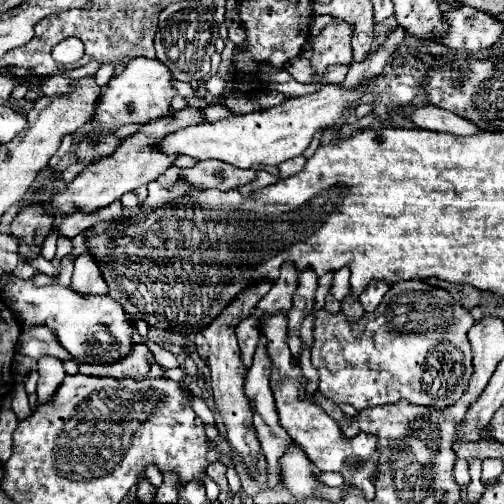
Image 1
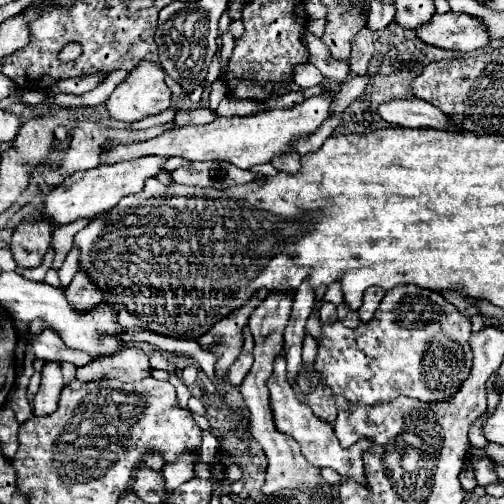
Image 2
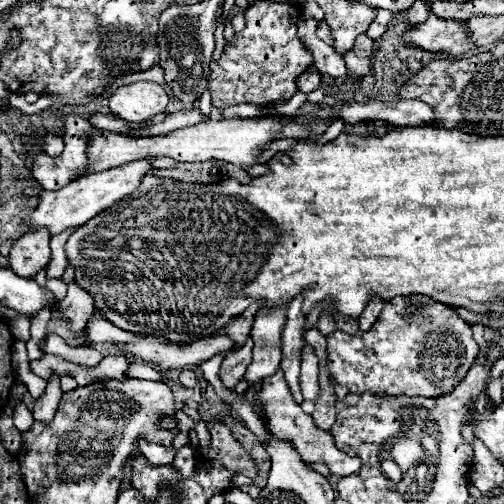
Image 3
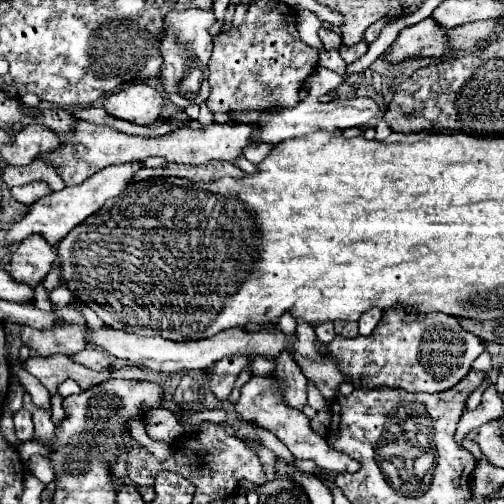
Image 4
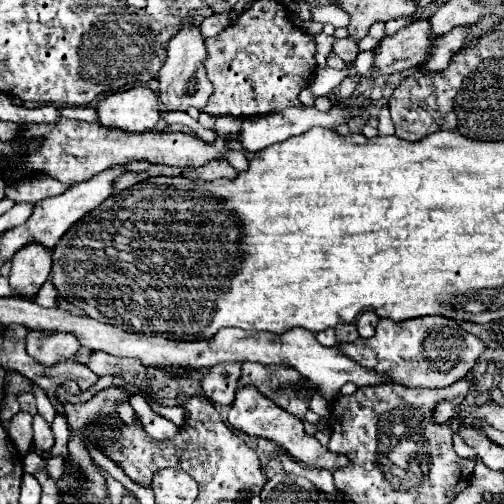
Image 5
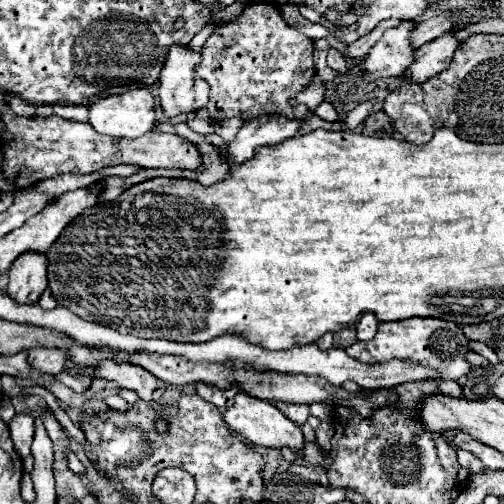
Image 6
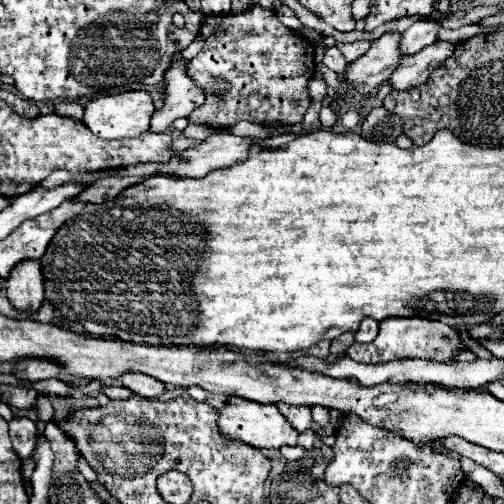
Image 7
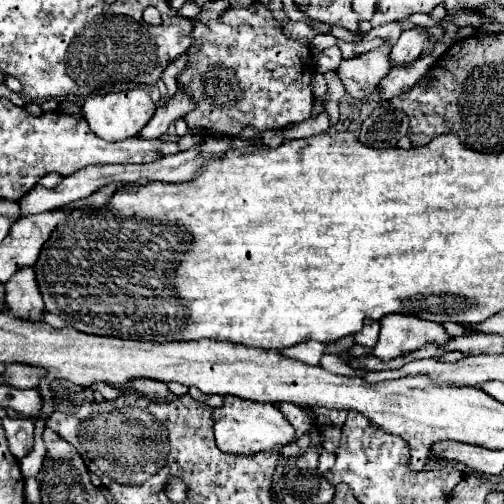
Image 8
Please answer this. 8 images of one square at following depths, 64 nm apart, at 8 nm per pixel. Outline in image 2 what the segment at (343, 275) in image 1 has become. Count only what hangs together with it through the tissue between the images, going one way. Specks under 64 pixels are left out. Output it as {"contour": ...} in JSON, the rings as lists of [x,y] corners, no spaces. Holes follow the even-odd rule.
{"contour":[[[336,280],[328,286],[326,294],[324,294],[324,302],[334,302],[334,304],[340,304],[344,300],[344,294],[342,294],[342,282]]]}

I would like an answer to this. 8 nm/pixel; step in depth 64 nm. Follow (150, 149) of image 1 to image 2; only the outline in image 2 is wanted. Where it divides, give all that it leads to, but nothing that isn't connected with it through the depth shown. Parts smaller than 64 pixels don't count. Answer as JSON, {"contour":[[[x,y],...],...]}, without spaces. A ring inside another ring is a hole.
{"contour":[[[142,156],[142,158],[124,160],[124,162],[116,162],[116,164],[100,164],[92,170],[74,172],[70,178],[66,178],[60,186],[56,186],[48,194],[48,198],[44,202],[44,214],[56,226],[74,222],[78,218],[92,218],[104,210],[114,208],[120,202],[120,198],[134,194],[134,192],[142,192],[144,182],[148,178],[156,178],[162,172],[164,162],[166,162],[166,158],[162,158],[162,156]]]}

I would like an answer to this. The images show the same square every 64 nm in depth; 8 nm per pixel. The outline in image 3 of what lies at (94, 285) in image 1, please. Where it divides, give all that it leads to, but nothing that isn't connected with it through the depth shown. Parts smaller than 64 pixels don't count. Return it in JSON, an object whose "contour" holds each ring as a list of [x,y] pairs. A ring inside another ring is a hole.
{"contour":[[[76,282],[68,284],[68,294],[60,302],[60,308],[64,308],[64,316],[68,316],[68,320],[72,320],[72,328],[84,328],[86,320],[90,316],[94,316],[94,312],[96,312],[92,294],[86,292]]]}

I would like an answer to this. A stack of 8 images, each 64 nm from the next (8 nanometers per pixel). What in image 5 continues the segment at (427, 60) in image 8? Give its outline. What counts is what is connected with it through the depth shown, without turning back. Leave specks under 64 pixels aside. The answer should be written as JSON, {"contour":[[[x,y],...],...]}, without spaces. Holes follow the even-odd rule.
{"contour":[[[458,26],[452,28],[452,32],[438,36],[436,44],[434,44],[434,56],[422,66],[422,70],[430,72],[430,70],[440,70],[444,68],[444,64],[448,64],[448,60],[464,48],[464,44],[470,44],[470,28],[472,26]]]}

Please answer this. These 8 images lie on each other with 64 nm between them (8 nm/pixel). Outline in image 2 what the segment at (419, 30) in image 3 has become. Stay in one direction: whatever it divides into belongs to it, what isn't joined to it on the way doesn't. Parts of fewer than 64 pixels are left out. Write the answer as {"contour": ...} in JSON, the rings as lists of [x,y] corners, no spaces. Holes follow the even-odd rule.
{"contour":[[[462,12],[438,14],[432,24],[418,28],[416,34],[426,44],[460,52],[472,52],[490,44],[490,34],[484,28],[484,22]]]}

